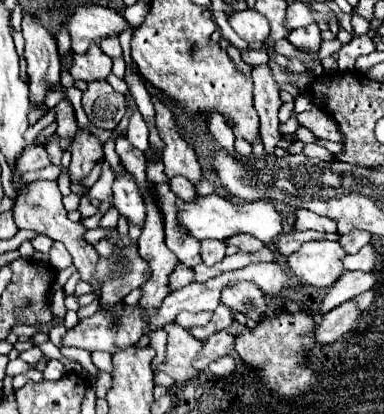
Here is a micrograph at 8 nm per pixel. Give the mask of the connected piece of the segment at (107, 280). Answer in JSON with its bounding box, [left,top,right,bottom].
[93,232,147,308]

